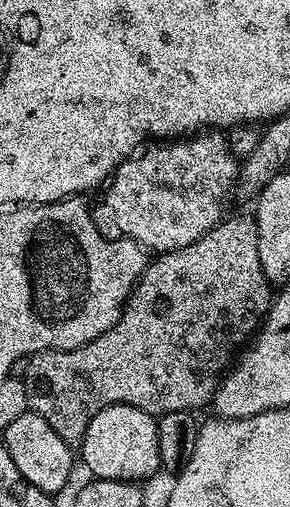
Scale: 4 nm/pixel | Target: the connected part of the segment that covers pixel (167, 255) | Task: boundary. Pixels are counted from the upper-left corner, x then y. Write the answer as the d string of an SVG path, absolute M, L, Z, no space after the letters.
M246 216L246 218L230 217L223 217L222 221L213 226L210 233L204 235L200 240L196 240L179 250L159 253L155 257L158 259L155 262L153 259L147 265L146 271L144 271L142 277L139 278L138 283L134 286L130 299L122 310L120 320L108 332L96 336L96 340L92 340L80 348L41 350L39 354L30 355L30 363L28 364L28 372L25 379L30 410L35 414L44 416L44 420L48 420L48 424L52 424L52 429L60 435L60 440L67 442L71 448L77 447L81 443L88 424L92 424L92 416L96 416L96 412L100 412L105 406L119 404L141 406L148 408L151 414L161 416L177 410L194 412L197 406L202 406L205 402L207 405L213 399L214 391L218 389L219 382L222 381L228 367L231 365L232 354L230 358L230 349L233 348L234 342L243 341L242 343L245 343L259 329L260 323L265 319L272 301L272 287L269 280L264 276L264 268L260 268L258 223L250 216Z

